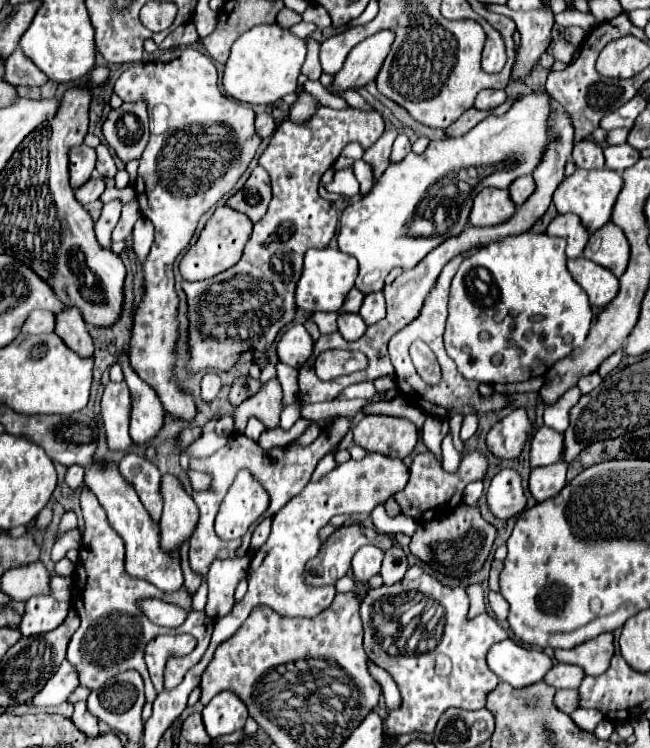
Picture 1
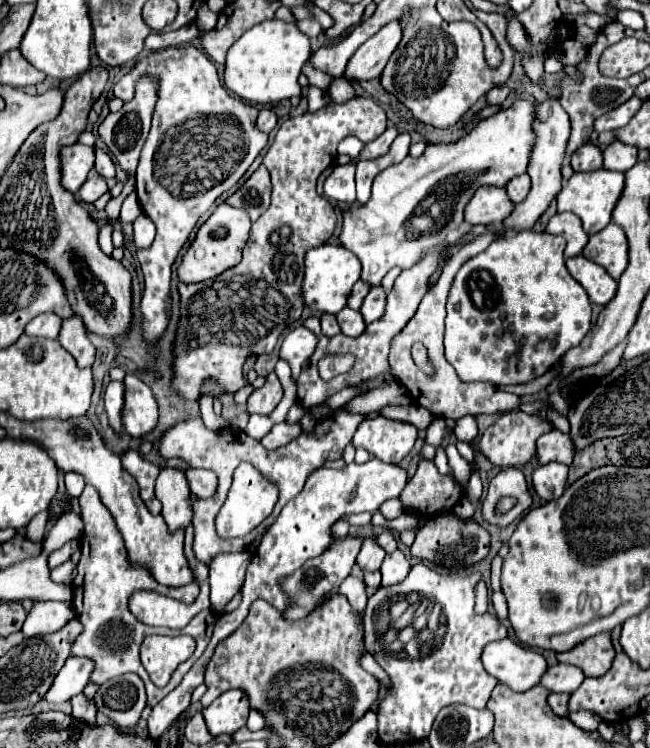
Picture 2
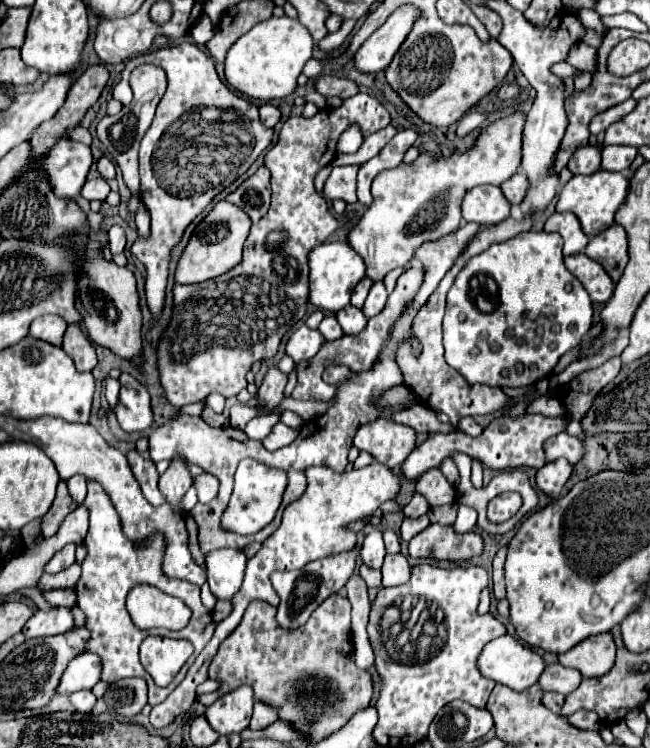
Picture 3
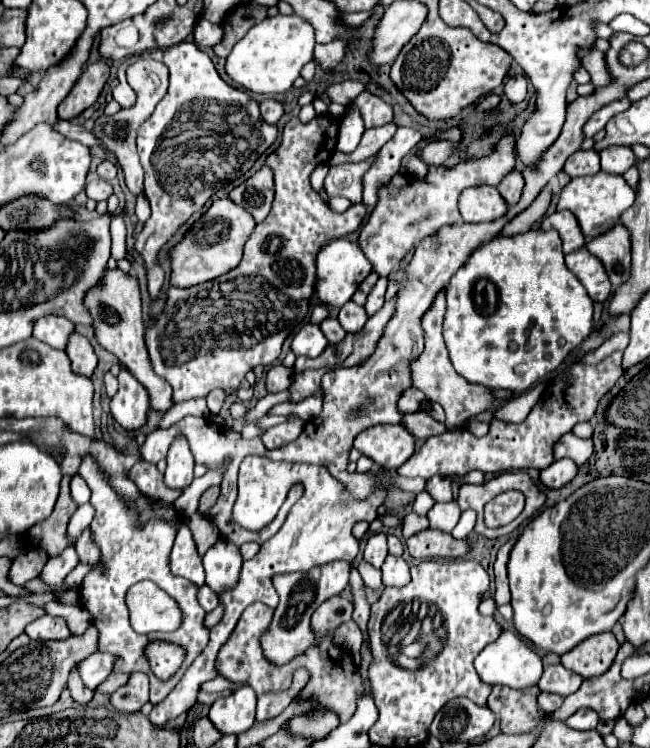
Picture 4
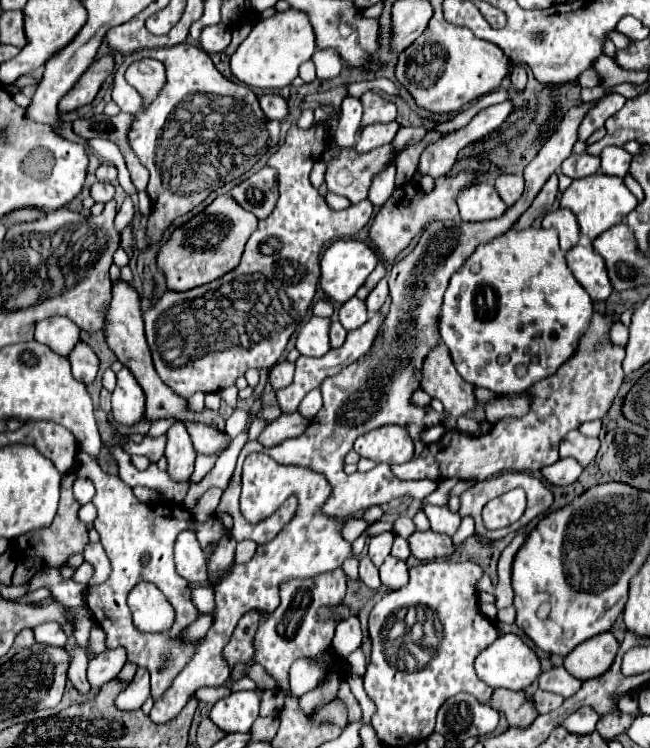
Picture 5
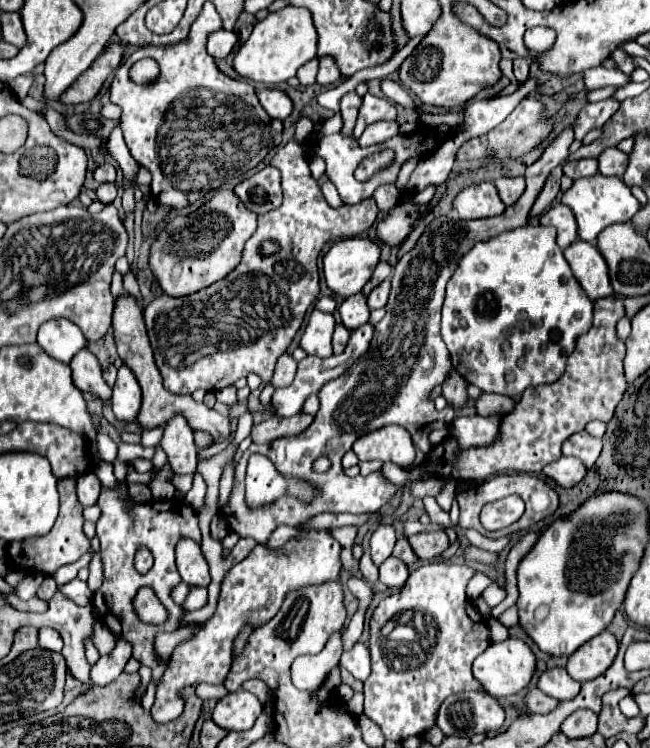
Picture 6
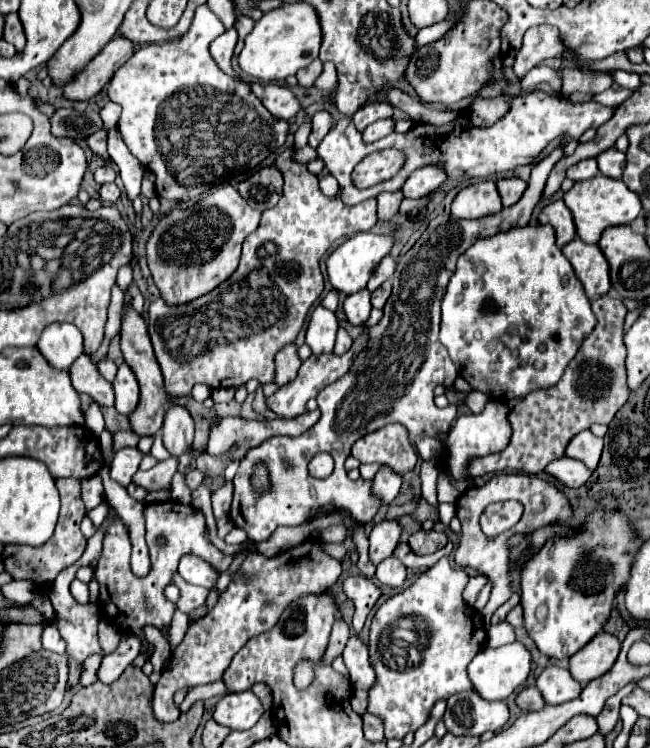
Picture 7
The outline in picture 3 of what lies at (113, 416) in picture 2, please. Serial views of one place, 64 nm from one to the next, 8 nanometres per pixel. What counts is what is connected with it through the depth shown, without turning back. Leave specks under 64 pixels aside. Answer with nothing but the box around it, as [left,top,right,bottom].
[106,378,120,406]

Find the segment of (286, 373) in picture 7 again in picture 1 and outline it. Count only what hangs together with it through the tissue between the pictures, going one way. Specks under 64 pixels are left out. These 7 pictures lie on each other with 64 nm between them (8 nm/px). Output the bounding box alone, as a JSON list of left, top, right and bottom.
[232,378,282,434]

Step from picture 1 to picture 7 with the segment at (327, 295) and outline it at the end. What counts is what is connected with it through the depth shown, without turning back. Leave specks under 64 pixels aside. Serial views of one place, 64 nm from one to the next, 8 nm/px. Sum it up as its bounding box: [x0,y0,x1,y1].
[326,232,396,294]

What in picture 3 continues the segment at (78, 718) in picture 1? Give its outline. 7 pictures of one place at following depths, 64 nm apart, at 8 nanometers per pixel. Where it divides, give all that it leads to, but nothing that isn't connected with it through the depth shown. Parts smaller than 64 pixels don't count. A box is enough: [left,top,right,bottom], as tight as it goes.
[70,690,96,712]

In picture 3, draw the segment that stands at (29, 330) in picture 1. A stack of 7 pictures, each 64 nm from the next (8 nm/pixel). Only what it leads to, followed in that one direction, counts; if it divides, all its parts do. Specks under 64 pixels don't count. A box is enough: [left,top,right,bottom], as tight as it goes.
[30,314,68,346]

